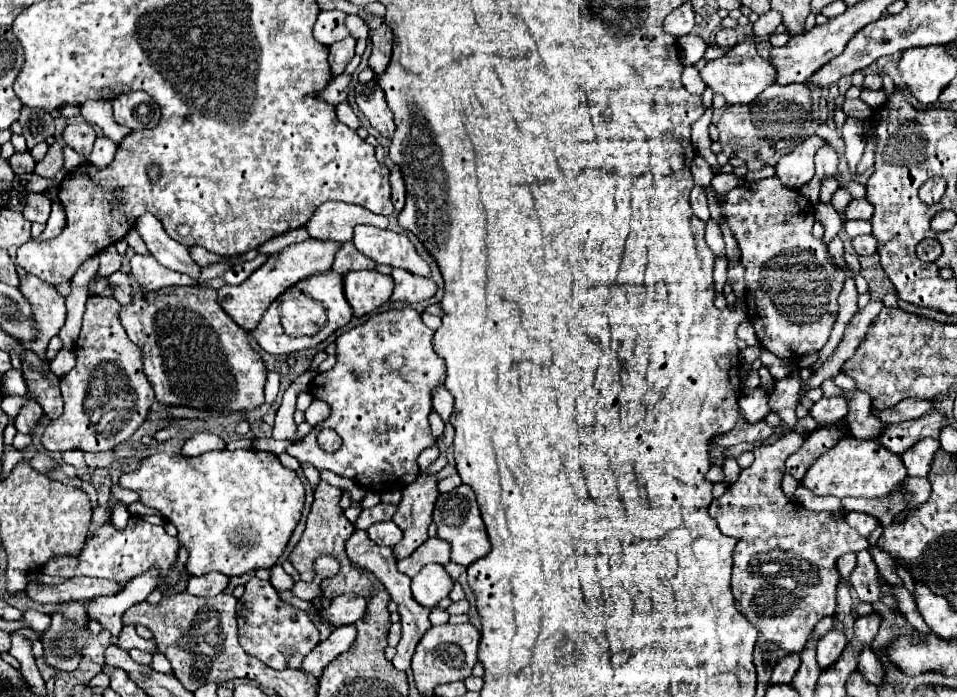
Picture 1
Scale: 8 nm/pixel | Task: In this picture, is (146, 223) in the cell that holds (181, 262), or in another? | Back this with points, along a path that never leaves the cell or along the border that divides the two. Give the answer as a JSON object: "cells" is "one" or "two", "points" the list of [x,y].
{"cells":"one","points":[[165,243]]}

